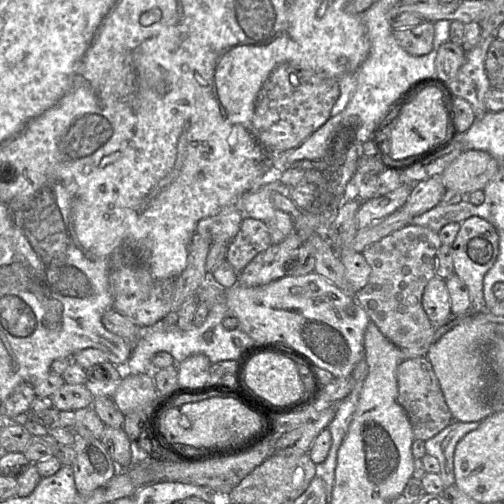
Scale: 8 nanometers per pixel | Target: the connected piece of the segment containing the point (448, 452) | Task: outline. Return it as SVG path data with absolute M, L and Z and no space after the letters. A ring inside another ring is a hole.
M453 421L438 434L425 441L426 454L435 457L439 462L439 476L444 489L455 484L453 459L457 443L466 434L477 429L480 423Z

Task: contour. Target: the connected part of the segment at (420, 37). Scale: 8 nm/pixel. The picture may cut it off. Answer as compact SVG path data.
M423 21L421 24L406 29L394 29L393 36L398 44L409 54L422 56L433 47L434 23Z

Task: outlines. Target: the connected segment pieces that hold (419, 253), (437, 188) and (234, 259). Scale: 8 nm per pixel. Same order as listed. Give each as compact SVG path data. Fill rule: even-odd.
M409 224L369 245L362 255L371 268L368 283L355 293L355 301L365 310L370 321L395 346L404 349L432 333L433 324L422 307L427 283L436 276L437 252L441 246L439 233L426 227Z
M440 175L415 183L403 208L413 217L418 216L437 206L445 191Z
M244 216L239 231L230 242L225 260L240 273L259 253L271 245L266 223Z

